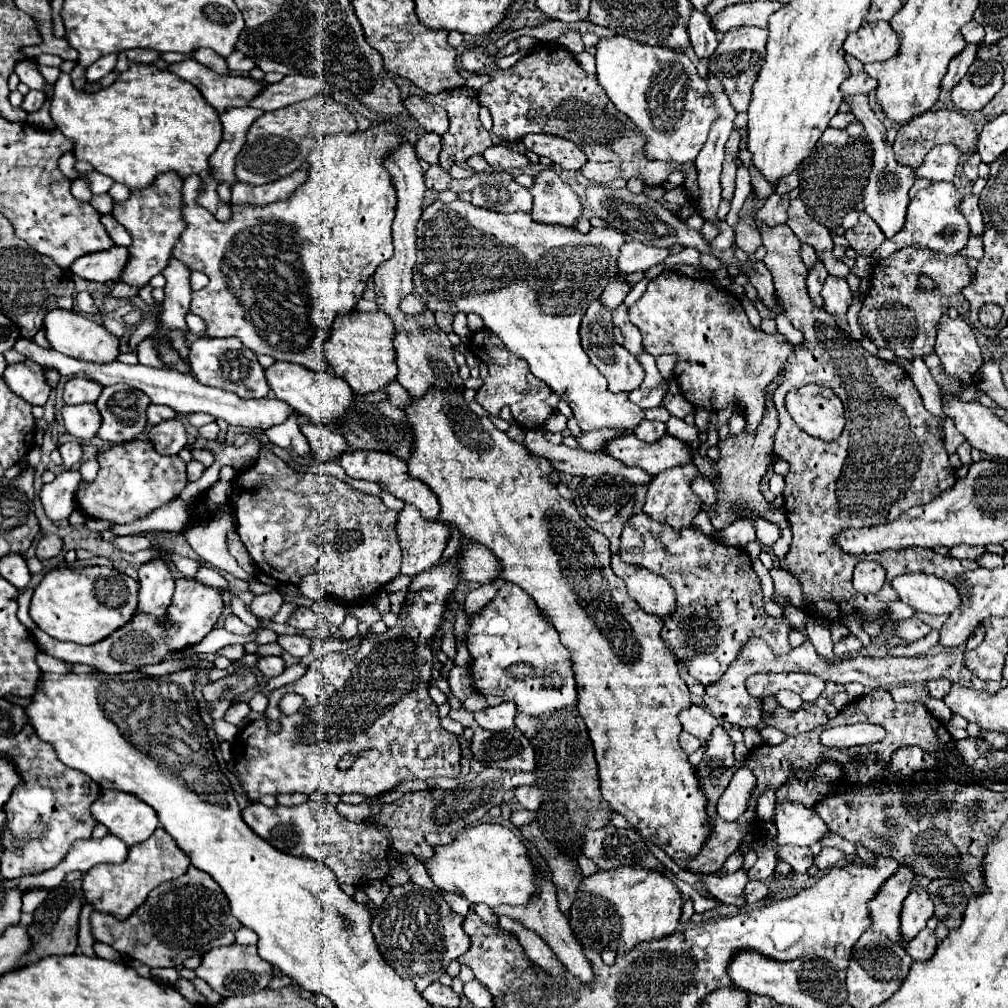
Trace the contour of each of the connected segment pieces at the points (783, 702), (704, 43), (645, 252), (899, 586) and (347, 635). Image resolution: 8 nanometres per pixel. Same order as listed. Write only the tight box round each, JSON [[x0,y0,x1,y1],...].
[[776,690,802,710],[688,10,718,60],[618,242,668,274],[894,574,960,614],[338,616,358,640]]

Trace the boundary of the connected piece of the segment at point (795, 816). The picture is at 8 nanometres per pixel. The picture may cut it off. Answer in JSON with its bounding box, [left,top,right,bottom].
[776,802,830,848]

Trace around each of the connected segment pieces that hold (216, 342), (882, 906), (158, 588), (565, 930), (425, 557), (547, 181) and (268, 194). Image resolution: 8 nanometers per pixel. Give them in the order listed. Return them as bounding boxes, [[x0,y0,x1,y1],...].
[[190,336,270,398],[870,866,914,944],[138,558,174,620],[494,870,594,984],[396,504,450,576],[530,168,582,226],[230,168,306,206]]

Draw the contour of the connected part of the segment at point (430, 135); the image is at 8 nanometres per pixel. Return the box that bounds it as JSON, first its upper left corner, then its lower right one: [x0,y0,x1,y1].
[414,132,440,164]

